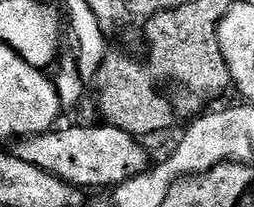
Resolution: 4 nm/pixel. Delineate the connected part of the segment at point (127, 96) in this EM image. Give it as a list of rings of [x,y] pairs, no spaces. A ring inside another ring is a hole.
[[[112,49],[99,69],[99,106],[110,125],[121,128],[136,136],[159,134],[177,122],[176,109],[170,102],[158,102],[155,90],[151,87],[151,70],[142,66],[135,58]]]

